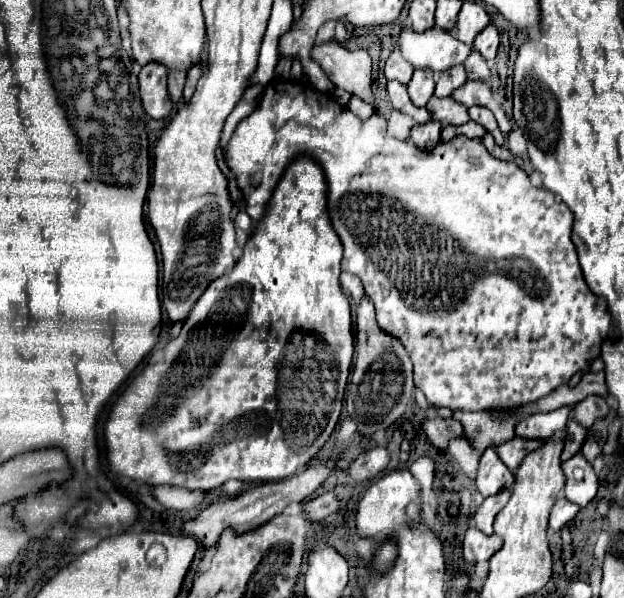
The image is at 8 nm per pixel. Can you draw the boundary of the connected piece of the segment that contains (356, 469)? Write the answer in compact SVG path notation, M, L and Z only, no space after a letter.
M377 446L365 454L361 454L351 466L349 466L349 476L355 482L365 482L375 476L389 464L389 452L383 446Z

